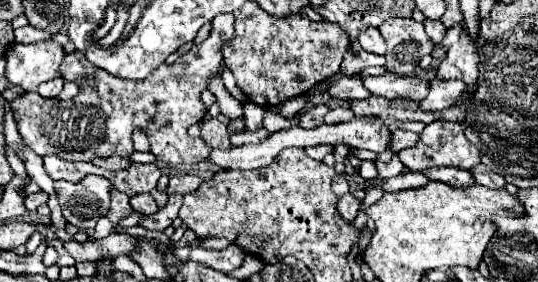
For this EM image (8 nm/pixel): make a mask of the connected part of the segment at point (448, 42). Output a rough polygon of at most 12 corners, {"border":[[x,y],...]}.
{"border":[[462,25],[447,30],[445,38],[436,46],[450,47],[459,40]]}

